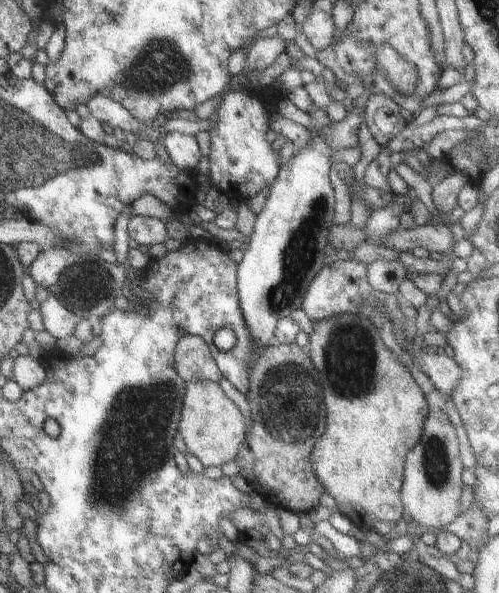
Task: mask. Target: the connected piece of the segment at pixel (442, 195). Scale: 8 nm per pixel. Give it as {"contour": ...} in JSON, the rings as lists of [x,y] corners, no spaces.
{"contour":[[[457,171],[432,185],[429,197],[437,213],[447,215],[456,205],[456,195],[459,193],[459,189],[469,183],[471,183],[469,175],[463,171]]]}

